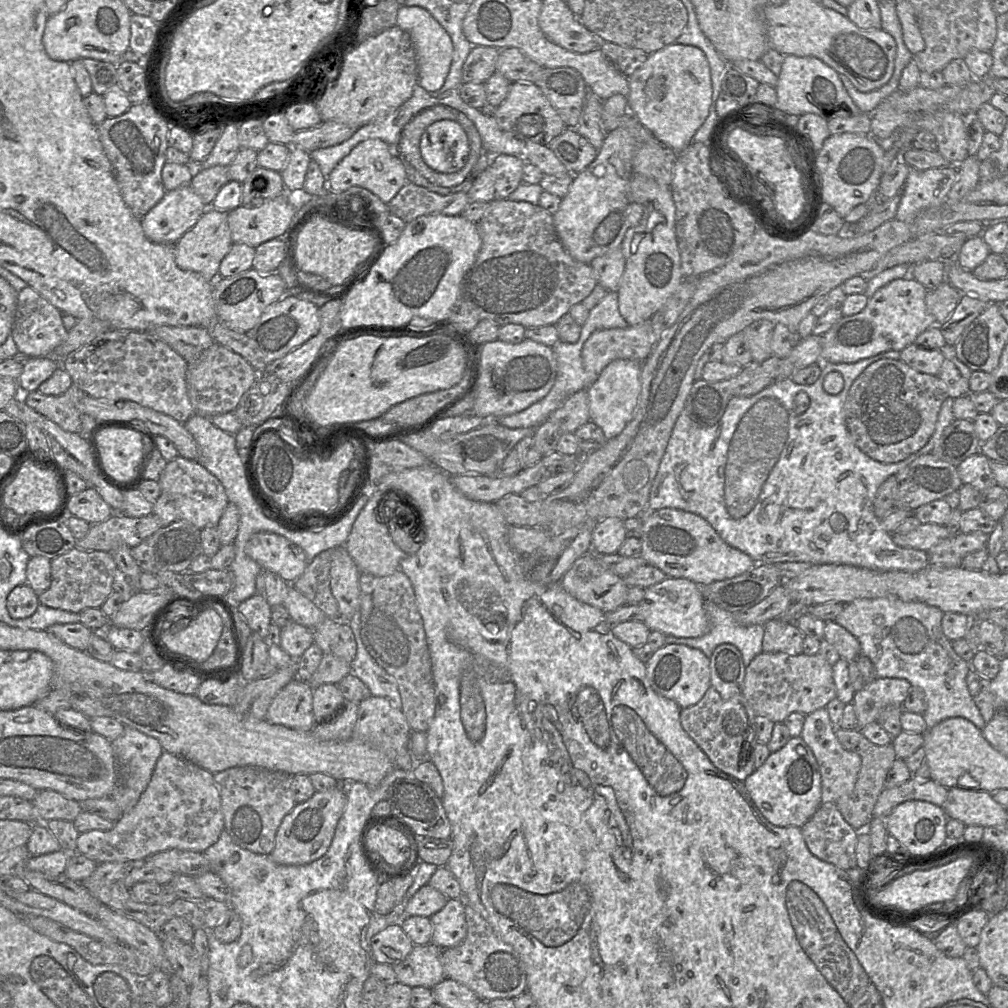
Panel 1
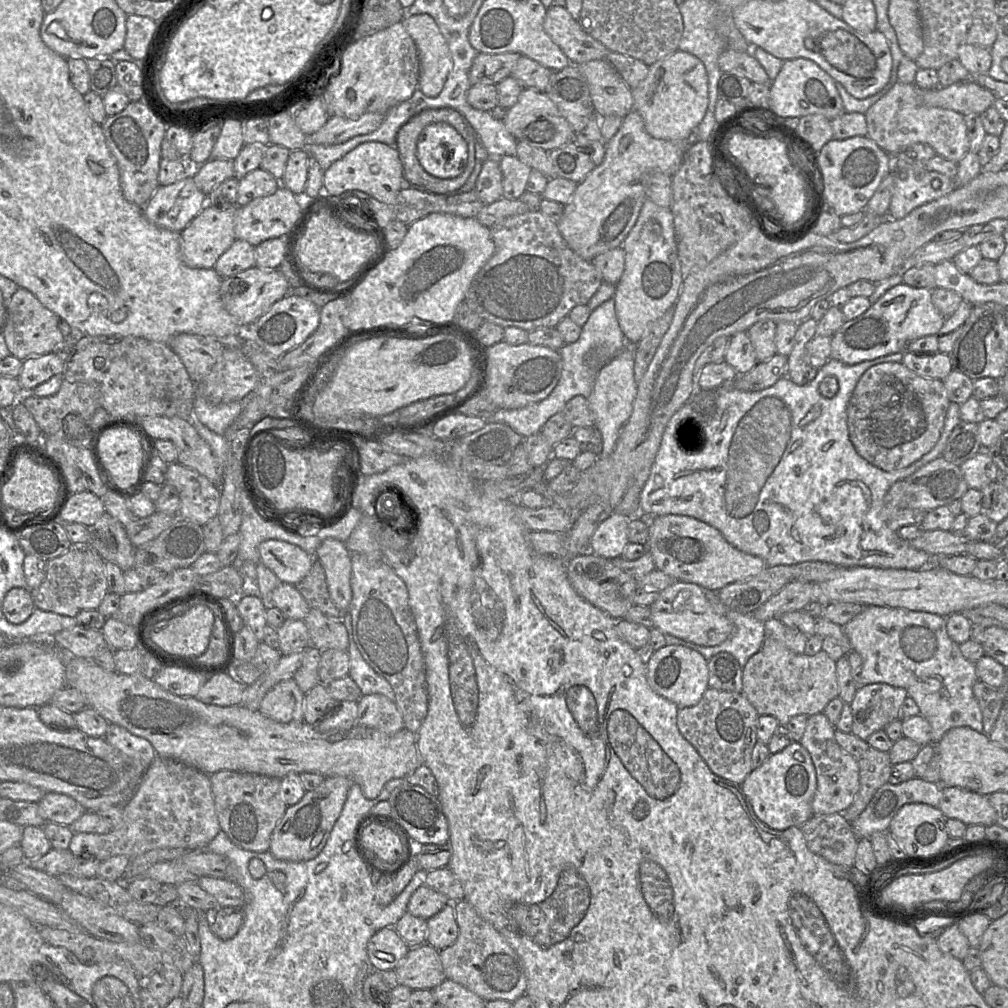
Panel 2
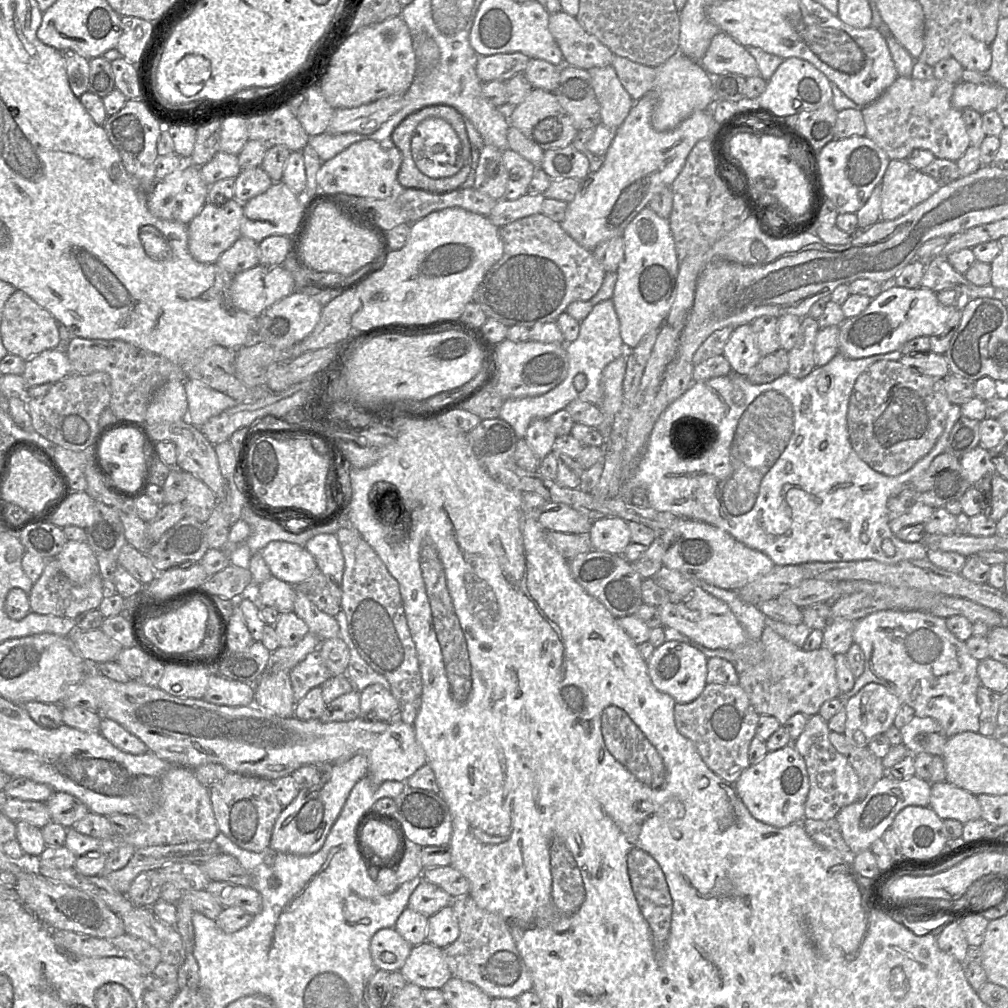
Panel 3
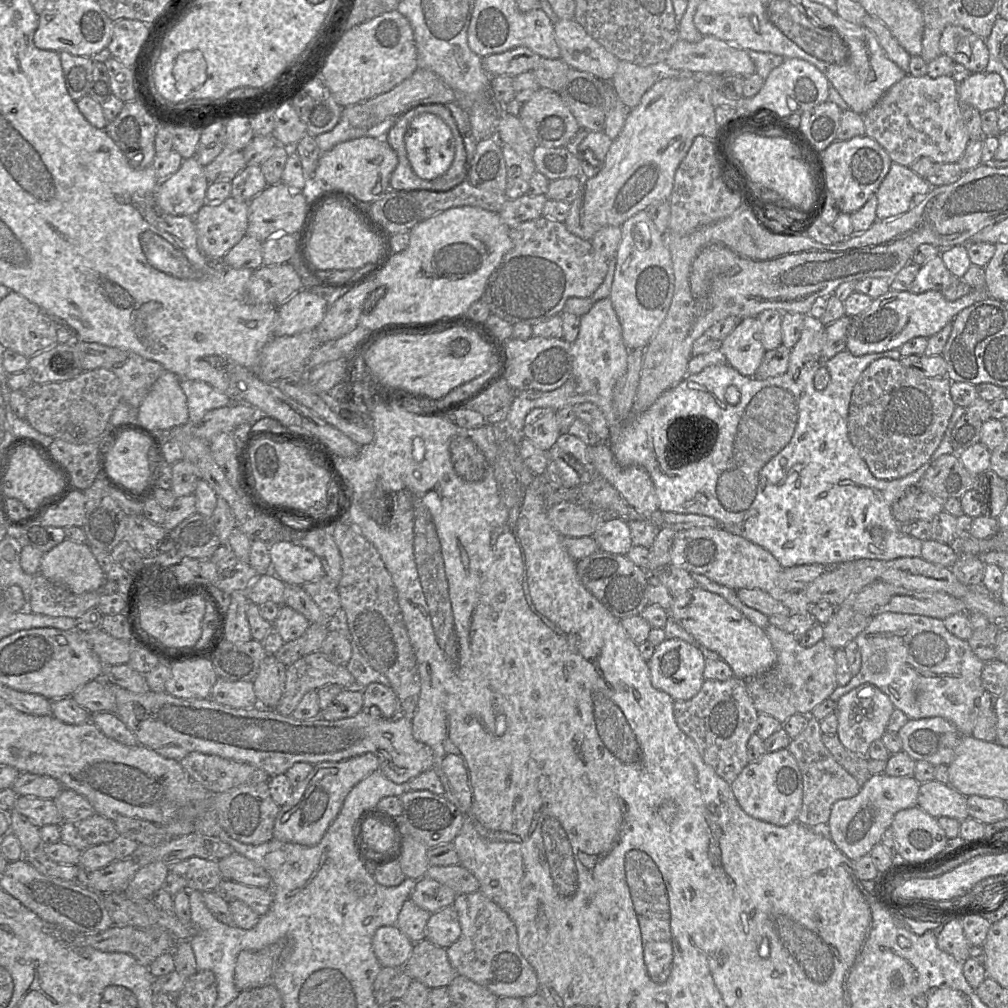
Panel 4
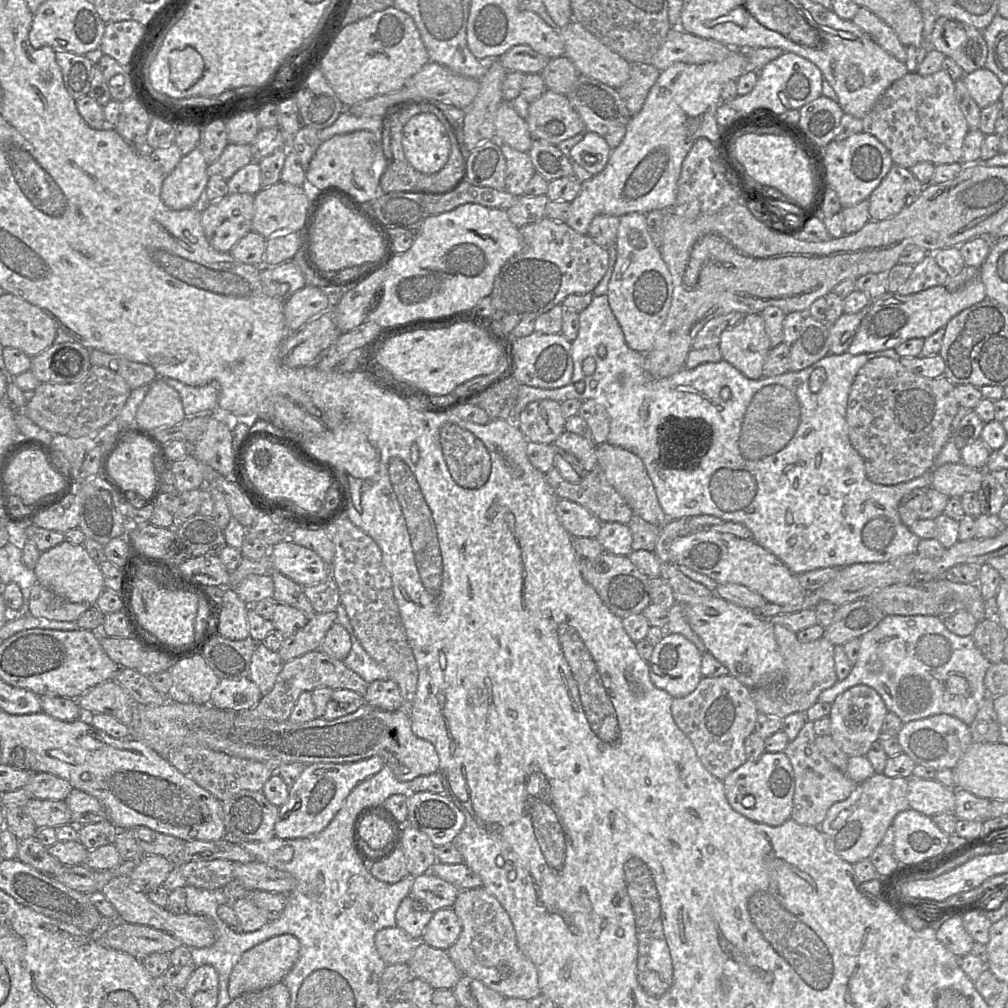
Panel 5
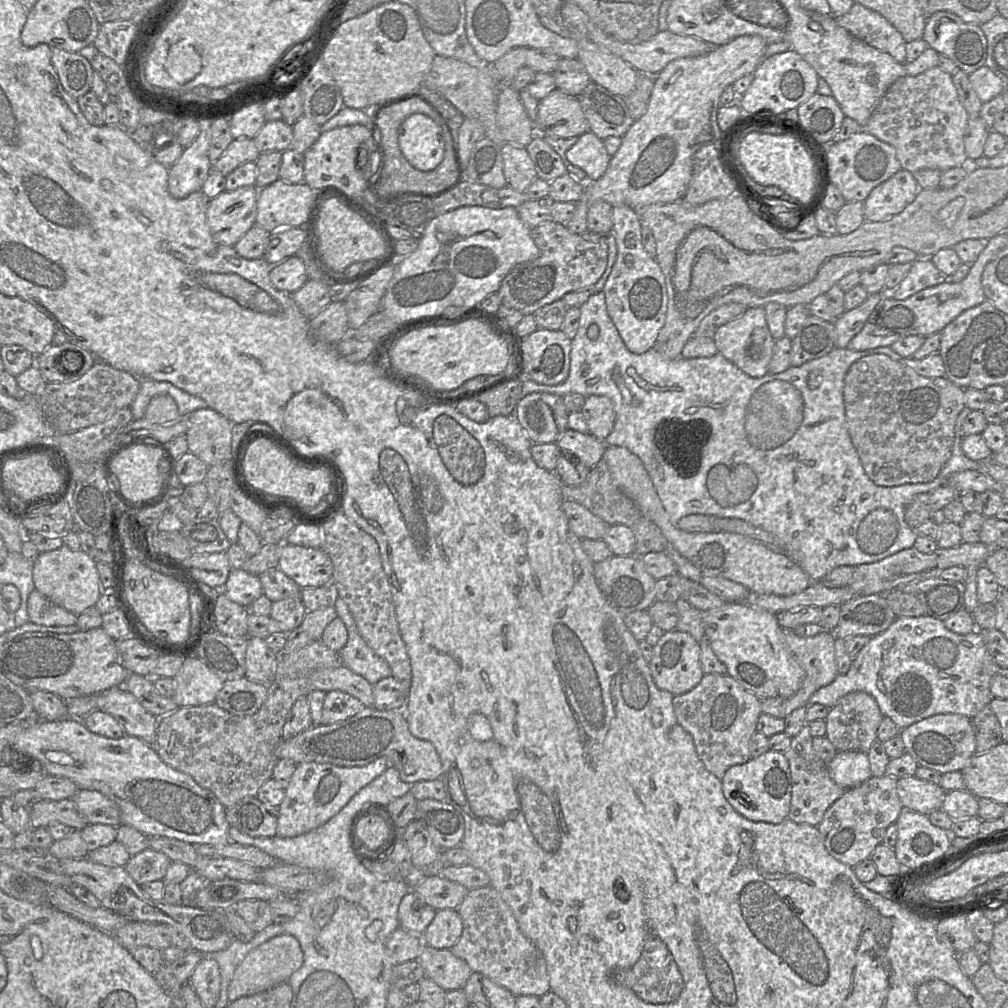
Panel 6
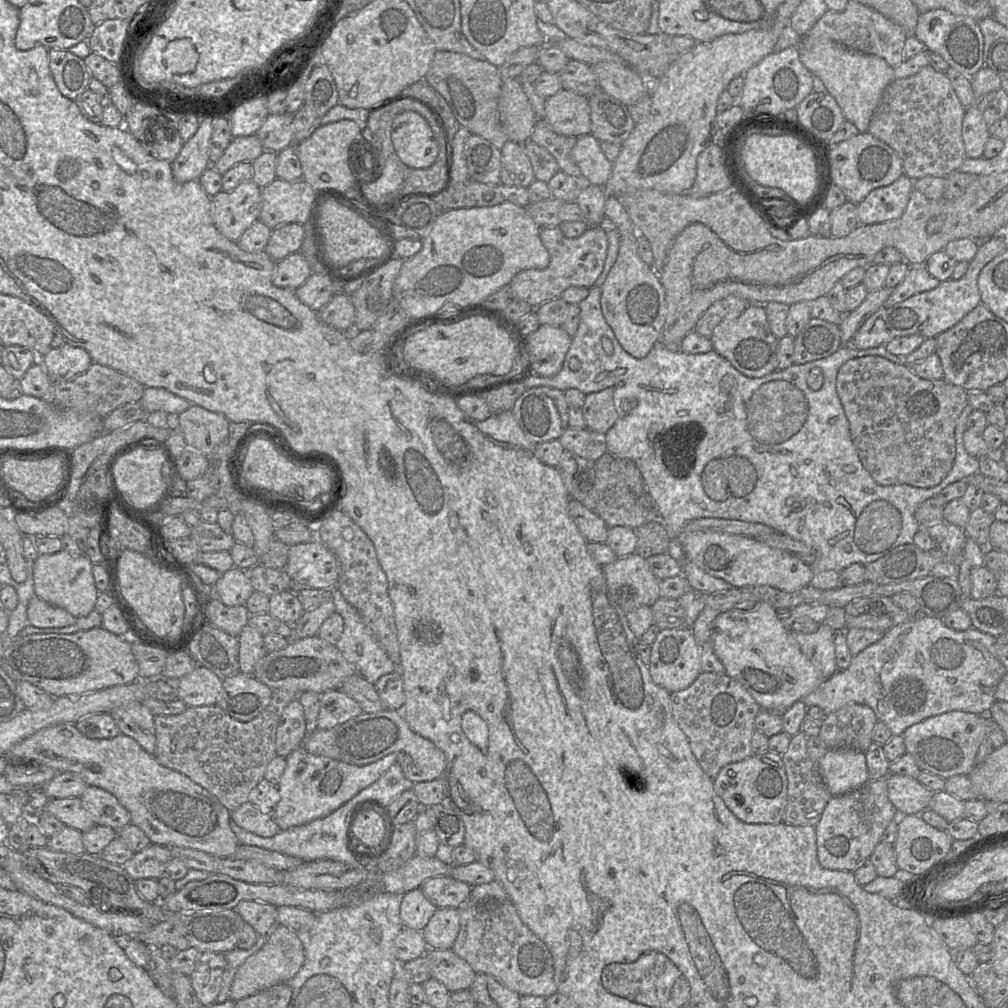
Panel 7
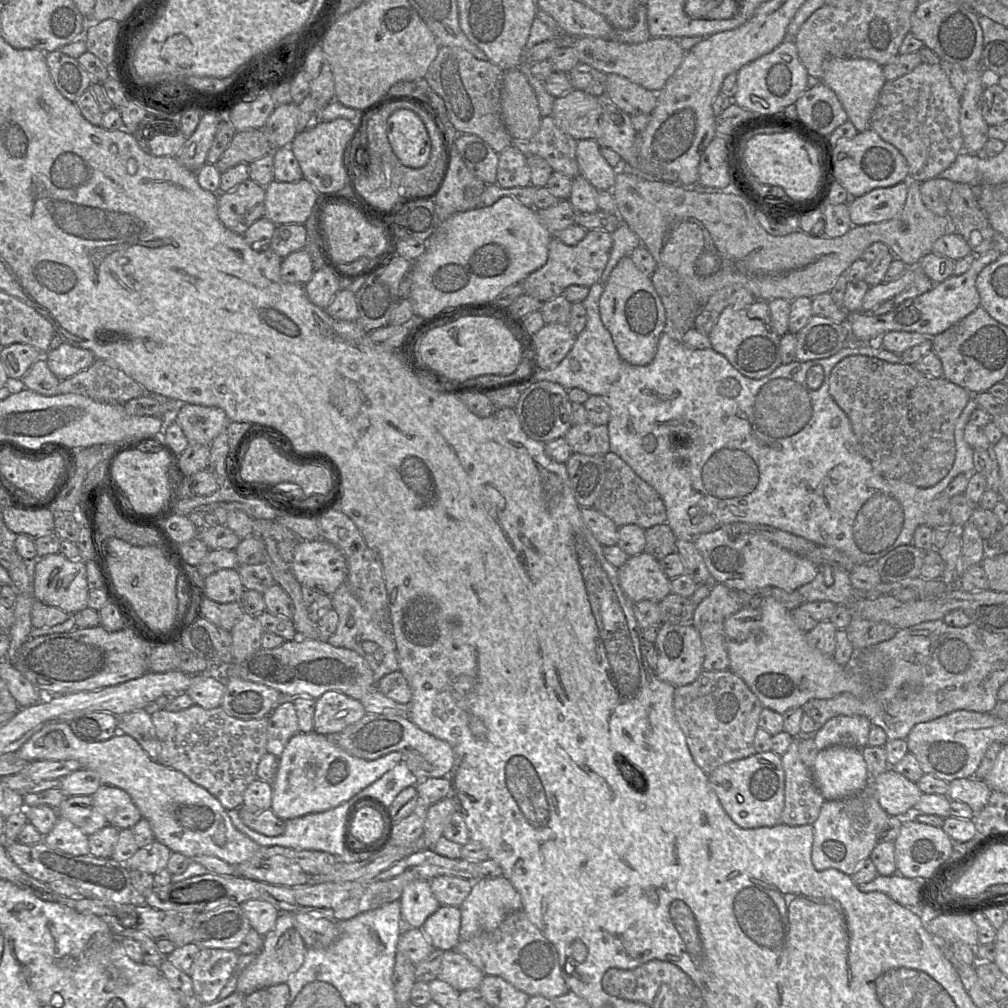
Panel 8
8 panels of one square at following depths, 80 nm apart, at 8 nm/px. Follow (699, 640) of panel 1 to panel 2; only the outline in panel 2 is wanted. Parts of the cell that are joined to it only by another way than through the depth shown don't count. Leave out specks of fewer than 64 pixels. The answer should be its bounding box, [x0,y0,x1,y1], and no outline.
[665,589,766,667]

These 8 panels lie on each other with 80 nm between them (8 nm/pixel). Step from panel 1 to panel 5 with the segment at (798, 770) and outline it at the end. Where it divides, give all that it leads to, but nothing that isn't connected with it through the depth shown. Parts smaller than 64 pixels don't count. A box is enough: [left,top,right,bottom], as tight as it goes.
[724,752,795,826]

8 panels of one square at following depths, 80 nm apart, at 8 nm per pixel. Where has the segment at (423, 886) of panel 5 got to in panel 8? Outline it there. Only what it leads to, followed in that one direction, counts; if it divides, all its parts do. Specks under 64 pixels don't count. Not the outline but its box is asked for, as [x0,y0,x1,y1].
[430,876,472,907]

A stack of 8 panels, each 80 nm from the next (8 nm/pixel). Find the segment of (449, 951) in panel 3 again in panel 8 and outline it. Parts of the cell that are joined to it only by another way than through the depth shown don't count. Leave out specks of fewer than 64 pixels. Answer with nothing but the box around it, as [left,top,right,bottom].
[454,909,569,999]

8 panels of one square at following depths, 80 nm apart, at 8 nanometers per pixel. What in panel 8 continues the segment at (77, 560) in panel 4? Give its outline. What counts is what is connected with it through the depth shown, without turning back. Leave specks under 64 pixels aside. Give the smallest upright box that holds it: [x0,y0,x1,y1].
[33,553,89,614]

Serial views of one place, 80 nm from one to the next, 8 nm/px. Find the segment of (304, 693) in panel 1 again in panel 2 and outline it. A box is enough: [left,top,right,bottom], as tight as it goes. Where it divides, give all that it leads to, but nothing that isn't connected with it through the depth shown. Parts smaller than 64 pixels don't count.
[258,678,305,723]

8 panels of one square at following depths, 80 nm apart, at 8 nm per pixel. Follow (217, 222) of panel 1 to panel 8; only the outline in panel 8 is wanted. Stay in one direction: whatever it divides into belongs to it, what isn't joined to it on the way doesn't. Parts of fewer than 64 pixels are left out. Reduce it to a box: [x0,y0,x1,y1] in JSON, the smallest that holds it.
[218,178,265,235]

